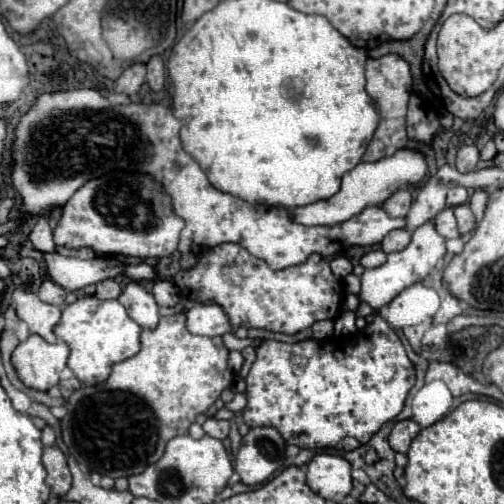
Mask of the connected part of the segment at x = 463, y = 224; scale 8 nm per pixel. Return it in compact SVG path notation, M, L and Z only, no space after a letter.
M468 204L454 206L454 216L456 216L456 220L458 220L458 232L460 232L460 234L468 234L468 232L474 230L476 220L474 220L474 214L472 214L472 210L470 210Z

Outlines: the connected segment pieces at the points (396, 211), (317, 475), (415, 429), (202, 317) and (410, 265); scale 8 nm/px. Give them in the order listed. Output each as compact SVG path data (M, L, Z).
M398 190L394 196L390 196L382 208L392 216L392 218L404 218L406 212L410 210L412 206L412 196L408 190Z
M316 454L308 462L308 486L324 500L342 502L353 487L352 466L342 456Z
M414 420L396 422L396 426L392 428L392 432L390 432L390 436L388 436L388 442L390 442L390 446L394 448L394 452L406 454L408 448L410 448L410 442L414 440L414 436L416 436L420 430L422 430L422 428L420 428Z
M196 304L186 312L186 330L202 336L222 336L230 332L230 322L218 304Z
M426 222L424 226L416 228L412 232L412 240L410 244L400 250L400 252L392 252L388 254L388 260L378 266L378 268L368 268L364 270L362 274L362 288L358 292L358 298L362 302L368 302L372 308L380 310L382 306L386 306L394 296L398 296L404 288L416 284L416 282L422 282L430 272L432 268L438 264L438 260L446 254L446 246L444 246L444 238L436 232L434 224L432 222Z

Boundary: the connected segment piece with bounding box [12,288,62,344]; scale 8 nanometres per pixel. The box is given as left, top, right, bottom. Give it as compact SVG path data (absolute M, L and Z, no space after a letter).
M16 288L12 292L14 298L14 308L20 320L28 324L30 334L42 336L46 342L54 344L58 338L54 336L54 326L60 320L62 310L58 306L42 302L36 294L26 292L26 288Z

